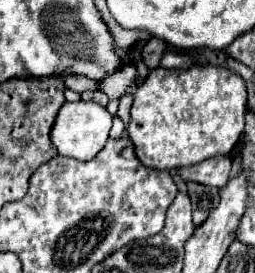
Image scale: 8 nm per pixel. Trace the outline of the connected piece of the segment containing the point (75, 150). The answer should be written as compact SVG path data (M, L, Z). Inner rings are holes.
M84 100L66 102L58 112L58 120L54 122L52 142L58 148L60 156L70 156L76 160L92 160L106 146L110 128L112 128L112 116L104 106Z

